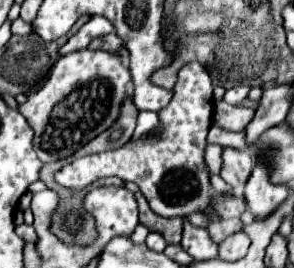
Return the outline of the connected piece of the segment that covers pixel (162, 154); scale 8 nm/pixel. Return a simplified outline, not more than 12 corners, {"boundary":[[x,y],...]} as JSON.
{"boundary":[[197,61],[179,71],[151,135],[61,167],[81,191],[133,181],[151,211],[211,207],[205,165],[213,85]]}

